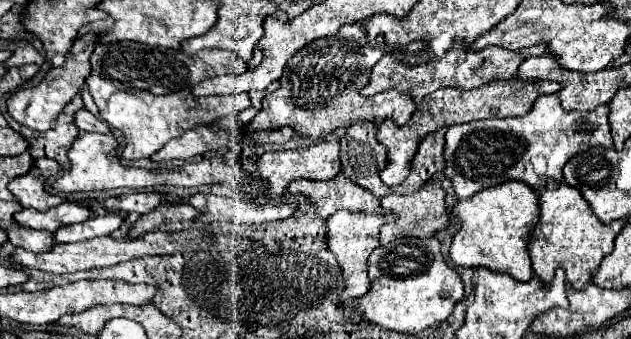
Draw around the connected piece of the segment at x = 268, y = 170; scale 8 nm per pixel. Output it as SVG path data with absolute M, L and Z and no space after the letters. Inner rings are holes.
M330 135L328 141L320 141L318 145L310 145L304 149L294 149L294 151L268 151L264 153L258 161L258 177L262 179L264 187L266 187L266 197L278 197L288 183L296 181L296 179L308 179L308 181L328 181L332 179L338 171L340 171L340 145L338 145L340 137L338 135Z

